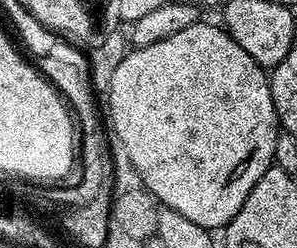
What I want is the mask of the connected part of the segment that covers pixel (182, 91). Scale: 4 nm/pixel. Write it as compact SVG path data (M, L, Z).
M199 23L192 27L184 27L184 31L176 31L176 35L168 35L168 39L160 39L156 43L151 45L144 45L141 47L134 47L129 50L126 54L126 58L120 63L120 67L116 67L116 72L112 75L112 83L109 89L105 90L104 97L106 97L106 111L104 107L104 113L107 117L110 116L110 125L114 128L114 141L113 144L119 145L122 148L122 153L126 156L125 164L132 170L133 176L138 176L140 180L141 188L145 189L147 193L150 193L154 197L154 200L159 206L166 206L171 208L172 211L178 212L185 219L191 220L192 223L198 224L200 227L207 231L215 231L214 229L221 230L225 227L230 220L236 215L236 211L240 211L240 207L244 203L244 199L248 199L248 191L252 191L252 187L260 179L260 175L264 175L264 171L271 168L272 162L274 161L274 148L280 143L280 126L278 123L278 113L274 109L272 103L272 93L270 91L270 78L267 70L263 66L256 63L256 59L252 59L252 55L248 55L248 51L244 51L244 47L240 47L240 43L236 43L226 34L225 28L221 24L215 23L215 25L205 25L205 23Z

